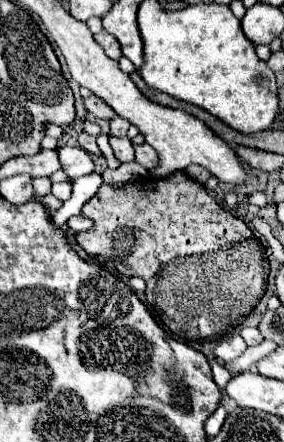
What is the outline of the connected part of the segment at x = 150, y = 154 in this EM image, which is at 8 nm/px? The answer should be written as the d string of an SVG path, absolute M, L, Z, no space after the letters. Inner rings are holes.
M143 143L141 147L135 147L135 161L139 165L143 165L147 171L151 171L151 169L155 169L159 165L157 151L151 145L147 145L147 143Z

